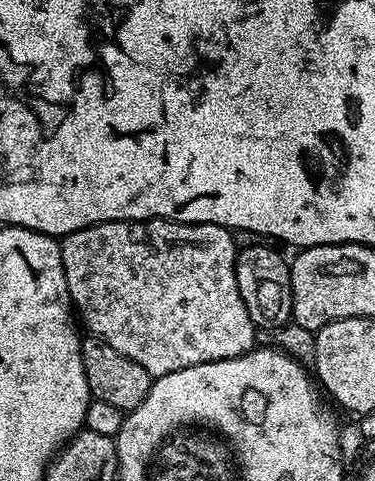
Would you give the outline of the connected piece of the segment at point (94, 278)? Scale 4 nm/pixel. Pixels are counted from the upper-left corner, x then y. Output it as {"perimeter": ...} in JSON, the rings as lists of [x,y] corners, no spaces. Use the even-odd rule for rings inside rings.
{"perimeter":[[[145,219],[145,220],[143,220],[143,221],[121,221],[121,222],[118,222],[118,223],[96,223],[96,224],[94,224],[94,226],[92,226],[92,227],[83,227],[83,228],[81,228],[81,230],[80,230],[80,231],[75,231],[75,232],[74,232],[74,233],[70,233],[70,234],[69,234],[69,235],[66,235],[66,236],[63,236],[63,238],[61,238],[61,239],[60,239],[60,240],[59,240],[59,245],[60,245],[60,256],[61,256],[61,257],[62,257],[62,265],[63,265],[63,266],[64,266],[64,276],[65,276],[65,277],[66,277],[66,285],[67,285],[67,286],[68,286],[68,297],[69,297],[69,299],[71,299],[71,301],[72,301],[72,306],[73,306],[73,308],[75,308],[75,310],[76,310],[76,311],[77,311],[77,312],[78,312],[78,315],[79,315],[79,311],[80,311],[80,315],[81,315],[81,316],[80,316],[80,315],[79,315],[79,318],[80,318],[80,319],[81,319],[81,320],[82,320],[82,323],[83,323],[83,319],[82,319],[82,318],[84,318],[84,323],[85,323],[85,325],[86,325],[86,326],[88,326],[88,328],[87,328],[87,330],[88,330],[88,331],[89,331],[89,332],[91,332],[91,334],[94,334],[94,335],[97,335],[97,336],[98,336],[98,337],[99,337],[99,339],[105,339],[105,341],[106,341],[106,342],[108,342],[108,343],[109,343],[109,344],[110,344],[110,345],[114,345],[114,349],[118,349],[118,353],[122,353],[122,354],[123,354],[123,355],[125,355],[125,356],[126,356],[126,357],[130,357],[130,361],[138,361],[138,365],[142,365],[142,366],[143,366],[143,367],[144,367],[144,368],[146,368],[146,369],[147,369],[147,370],[148,370],[148,373],[149,373],[149,375],[151,375],[151,376],[153,376],[153,377],[159,377],[159,376],[161,376],[161,375],[165,375],[165,374],[166,374],[166,373],[174,373],[174,372],[175,372],[175,371],[177,371],[177,370],[178,370],[178,369],[186,369],[186,368],[187,368],[187,367],[193,367],[193,366],[194,366],[194,365],[198,365],[198,364],[199,364],[199,363],[213,363],[213,362],[214,362],[214,361],[218,361],[218,360],[219,360],[219,359],[237,359],[237,357],[239,357],[239,355],[246,355],[246,354],[248,354],[248,352],[249,352],[249,351],[251,351],[251,350],[253,350],[253,348],[255,348],[255,347],[256,347],[256,346],[257,346],[257,343],[256,343],[256,334],[258,334],[258,328],[257,328],[257,326],[256,326],[256,324],[255,324],[255,323],[253,323],[253,321],[252,321],[252,318],[251,318],[251,317],[250,317],[250,313],[249,313],[249,312],[248,312],[248,310],[247,310],[247,309],[246,309],[246,305],[245,305],[245,304],[244,304],[244,302],[243,302],[243,301],[242,301],[242,293],[241,293],[241,292],[240,292],[240,290],[239,290],[239,289],[238,289],[238,281],[237,281],[237,280],[236,280],[236,257],[237,257],[237,254],[238,254],[238,246],[237,246],[237,247],[236,247],[236,243],[235,243],[235,241],[234,241],[234,240],[232,240],[232,238],[234,238],[234,235],[233,235],[233,232],[232,232],[232,231],[231,231],[231,230],[229,230],[229,228],[227,228],[227,227],[219,227],[219,226],[218,226],[218,225],[214,225],[214,224],[213,224],[213,223],[174,223],[174,222],[172,222],[172,220],[170,220],[170,219]]]}

